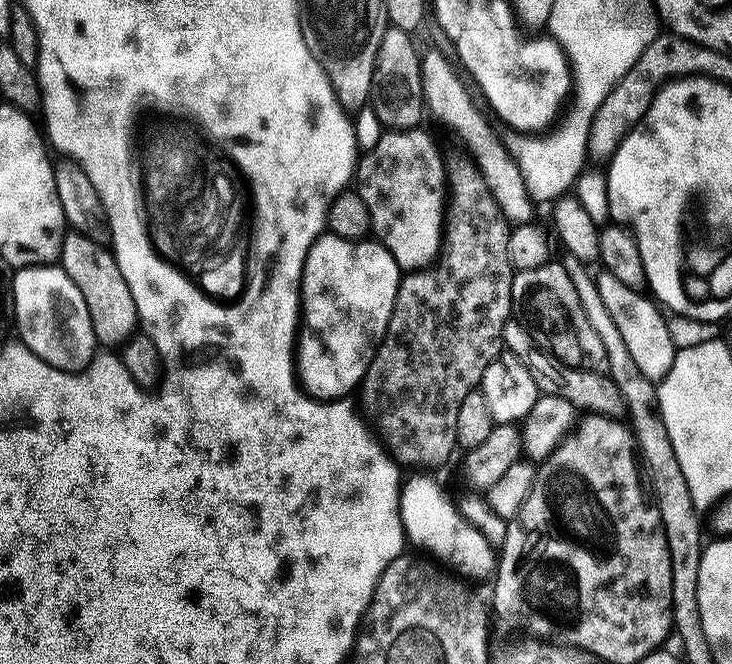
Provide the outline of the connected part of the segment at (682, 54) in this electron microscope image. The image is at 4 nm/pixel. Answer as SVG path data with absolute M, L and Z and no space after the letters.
M671 30L665 33L665 36L664 33L658 34L654 42L638 54L638 62L634 62L634 66L630 66L630 70L626 70L624 77L612 87L610 94L602 98L588 131L588 156L591 159L604 162L611 157L624 137L647 117L658 86L690 76L706 76L710 48L678 36Z

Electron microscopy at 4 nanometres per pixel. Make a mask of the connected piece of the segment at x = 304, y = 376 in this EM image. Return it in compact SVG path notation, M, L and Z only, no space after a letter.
M322 234L312 243L306 262L304 263L304 277L300 280L302 329L298 334L298 349L296 352L298 376L305 391L312 393L320 400L334 400L345 397L355 384L357 387L363 381L377 348L380 347L380 343L384 340L384 335L390 322L390 314L394 310L394 302L400 289L401 279L401 268L394 262L394 258L386 251L384 245L379 242L357 242L354 240L343 240L331 234Z

